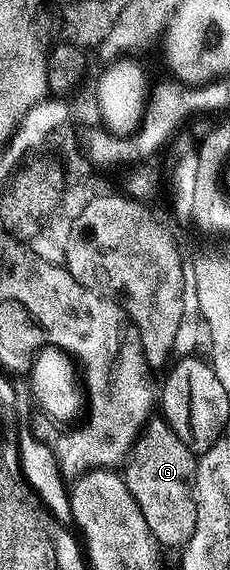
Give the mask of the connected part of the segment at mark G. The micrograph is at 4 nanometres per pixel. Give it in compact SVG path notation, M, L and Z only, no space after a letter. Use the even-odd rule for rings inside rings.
M162 418L149 421L144 435L125 465L127 468L126 472L124 471L124 479L128 490L132 498L136 498L136 506L140 506L144 522L148 522L148 530L163 549L185 548L192 538L192 532L196 530L198 503L194 497L194 479L197 465L198 456L188 450L188 446L180 442L180 438L176 438L174 431Z

